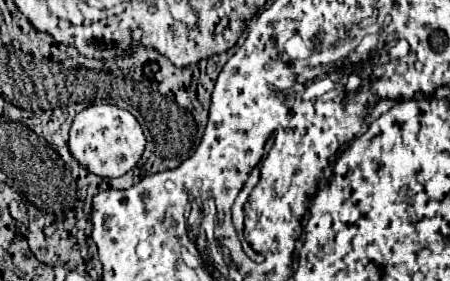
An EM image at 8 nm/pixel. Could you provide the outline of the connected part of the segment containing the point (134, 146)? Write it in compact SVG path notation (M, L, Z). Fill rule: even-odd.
M111 104L89 106L73 120L69 132L69 150L89 172L103 178L117 178L139 162L145 150L145 134L131 112Z

